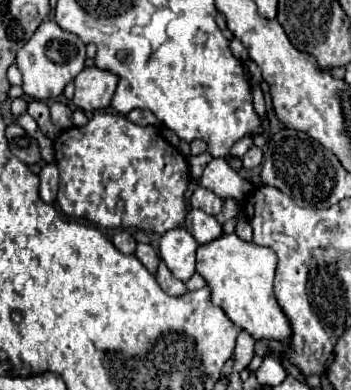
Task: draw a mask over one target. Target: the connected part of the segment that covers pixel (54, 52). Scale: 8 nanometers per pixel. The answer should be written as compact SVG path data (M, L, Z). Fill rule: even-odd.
M44 21L32 35L32 39L16 53L16 65L22 73L22 89L26 95L46 101L46 99L56 99L62 95L64 87L74 81L74 77L84 69L86 61L86 45L80 41L78 35L68 33L60 29L54 21Z

